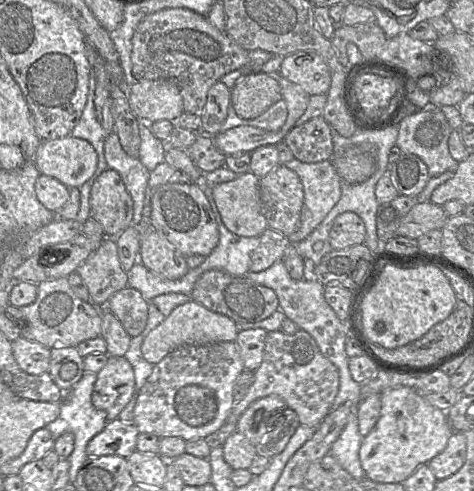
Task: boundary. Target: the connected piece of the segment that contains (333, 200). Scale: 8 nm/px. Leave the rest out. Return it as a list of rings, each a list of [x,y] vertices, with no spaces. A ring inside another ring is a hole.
[[[331,160],[282,163],[296,172],[303,185],[304,201],[298,229],[287,238],[291,244],[305,239],[326,217],[341,197],[341,178]]]

